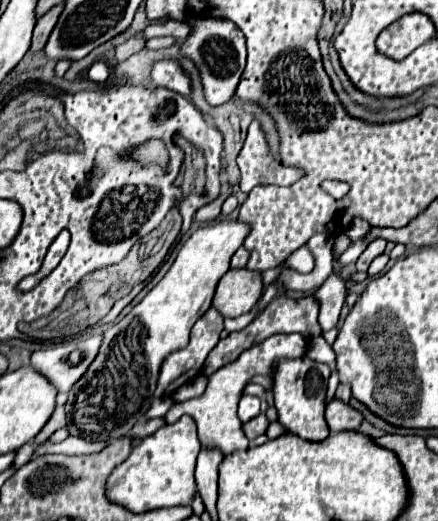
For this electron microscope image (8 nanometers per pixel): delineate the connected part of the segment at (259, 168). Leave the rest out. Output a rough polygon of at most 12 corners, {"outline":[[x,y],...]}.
{"outline":[[254,120],[238,154],[240,190],[288,186],[302,172],[268,156]]}

